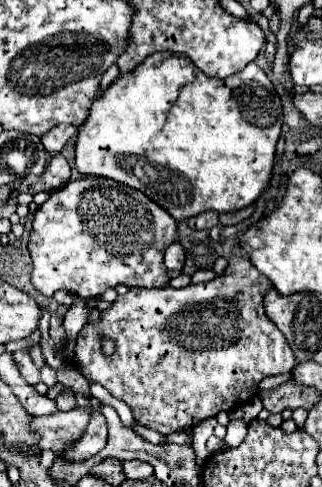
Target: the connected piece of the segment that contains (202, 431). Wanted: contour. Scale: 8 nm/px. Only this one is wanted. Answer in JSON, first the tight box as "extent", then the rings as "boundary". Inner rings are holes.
{"extent":[192,418,216,468],"boundary":[[[208,418],[192,430],[192,448],[196,454],[196,466],[200,466],[200,468],[206,464],[206,460],[210,456],[206,450],[206,440],[212,436],[214,426],[216,426],[216,418]]]}

